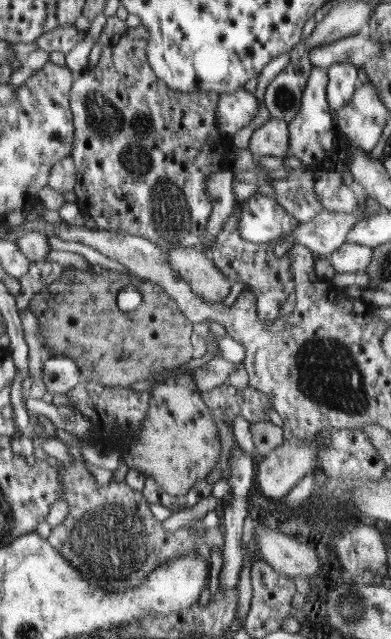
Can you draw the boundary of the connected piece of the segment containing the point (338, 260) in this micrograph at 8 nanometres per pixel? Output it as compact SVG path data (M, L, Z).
M344 243L328 257L333 270L338 273L364 272L372 257L372 249L366 246Z

